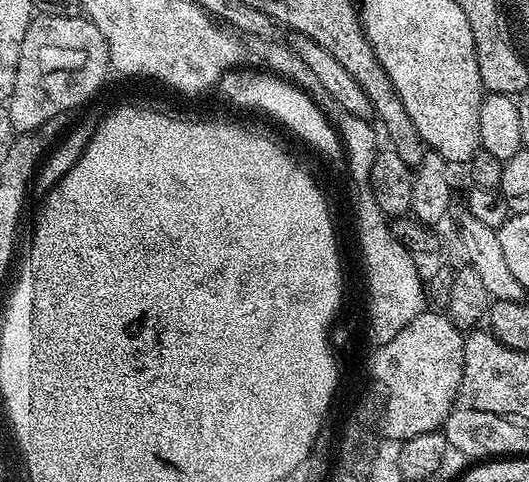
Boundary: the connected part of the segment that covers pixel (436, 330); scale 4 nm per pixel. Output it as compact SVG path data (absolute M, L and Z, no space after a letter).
M442 313L438 318L419 318L417 322L414 322L414 325L408 326L407 330L395 339L395 342L382 350L382 353L376 358L375 369L378 378L382 379L388 396L381 427L384 439L392 438L397 442L404 443L408 438L421 436L421 432L438 430L446 423L447 413L453 408L459 385L463 379L464 341L464 331L457 329L451 323L450 317L446 313Z

